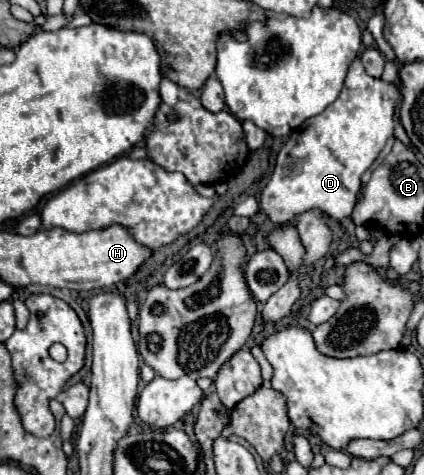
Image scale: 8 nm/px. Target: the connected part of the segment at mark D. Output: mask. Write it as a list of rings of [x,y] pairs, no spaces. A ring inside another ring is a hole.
[[[356,58],[348,70],[340,96],[324,112],[308,118],[300,128],[296,128],[286,146],[278,152],[270,182],[266,184],[260,196],[260,206],[270,218],[270,222],[276,226],[286,226],[308,210],[320,210],[322,216],[332,220],[348,218],[356,204],[356,192],[360,190],[362,174],[374,164],[386,140],[394,134],[394,112],[398,104],[400,90],[394,84],[368,76],[360,58]]]

